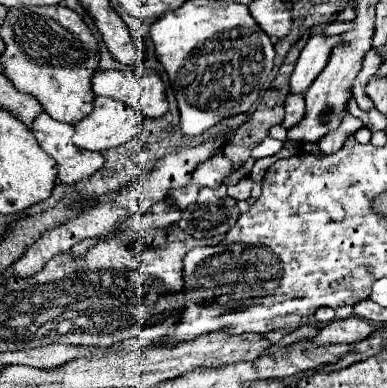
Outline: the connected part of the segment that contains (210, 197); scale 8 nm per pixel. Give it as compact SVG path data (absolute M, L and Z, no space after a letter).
M227 186L203 188L199 198L191 208L183 210L181 220L177 222L183 232L195 238L213 238L231 230L239 218L239 208L233 198L227 196Z

